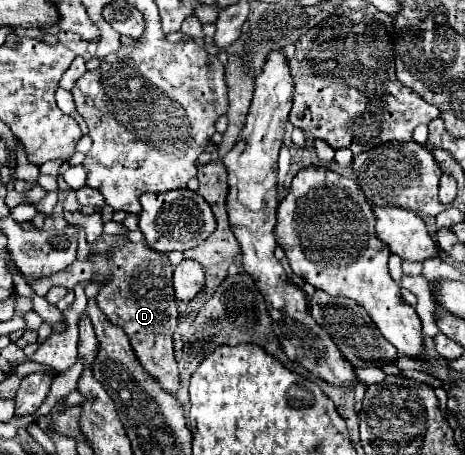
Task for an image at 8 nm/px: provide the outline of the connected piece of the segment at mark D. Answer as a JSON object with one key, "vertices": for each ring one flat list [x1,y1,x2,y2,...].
{"vertices":[[124,243,122,247,112,247,114,253,98,253,94,255,94,259,90,261,74,261,70,267,66,267,60,273,48,275,46,279,38,279,38,283,28,283,36,295,44,297,48,293,50,287,54,285,62,285,66,289,74,289,76,283,80,281,88,281,92,277,96,277,98,283,102,283,102,289,98,293,98,307,104,311,104,315,118,327,124,329,124,333,128,335,134,353,138,355,138,361,142,363,142,367,146,367,146,371,150,371,150,375,154,375,154,379,158,379,160,387,164,391,170,391,172,395,176,395,174,391,178,389,180,383,180,373,178,373,178,365,174,361,174,347,172,347,172,333,176,331,178,325,178,311,176,311,176,295,174,295,174,287,172,287,172,273,174,267,170,265,168,257,154,249,150,249,144,243]]}

